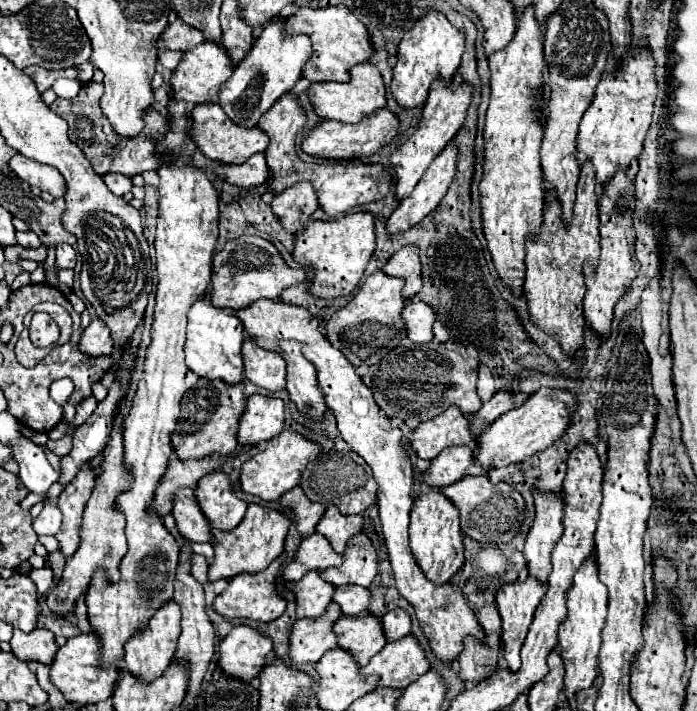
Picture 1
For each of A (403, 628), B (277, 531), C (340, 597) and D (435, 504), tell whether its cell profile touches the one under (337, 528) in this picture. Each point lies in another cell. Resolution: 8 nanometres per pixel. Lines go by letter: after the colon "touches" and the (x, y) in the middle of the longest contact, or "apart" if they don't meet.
A: apart
B: apart
C: apart
D: apart

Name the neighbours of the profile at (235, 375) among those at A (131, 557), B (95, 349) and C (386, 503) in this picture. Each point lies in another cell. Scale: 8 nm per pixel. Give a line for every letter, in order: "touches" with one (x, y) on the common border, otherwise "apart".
A: touches (185, 330)
B: apart
C: touches (240, 323)

